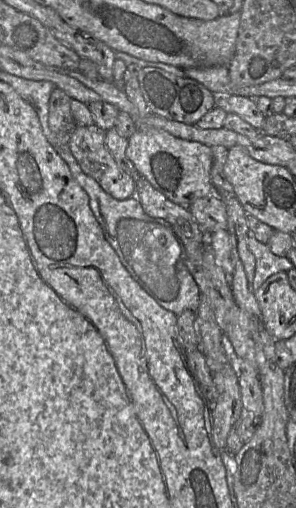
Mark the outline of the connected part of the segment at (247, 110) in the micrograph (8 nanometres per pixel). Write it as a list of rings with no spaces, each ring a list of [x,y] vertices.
[[[215,93],[214,99],[216,107],[226,113],[236,114],[255,129],[262,130],[266,117],[258,110],[256,99],[228,93]]]

